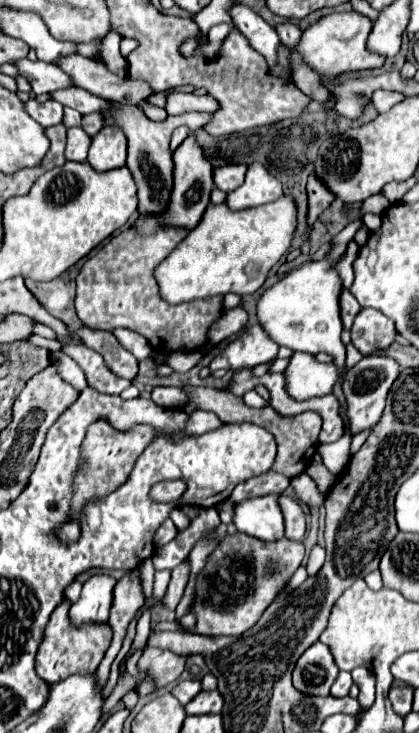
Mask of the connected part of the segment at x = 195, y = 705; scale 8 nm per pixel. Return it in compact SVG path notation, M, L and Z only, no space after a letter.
M202 690L184 708L186 708L188 716L194 716L194 714L218 714L222 710L222 704L224 704L224 698L220 696L218 690L212 690L212 692Z

